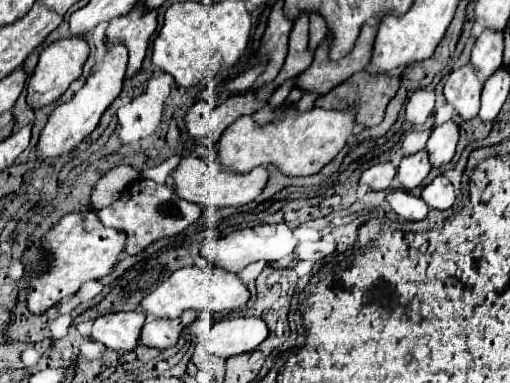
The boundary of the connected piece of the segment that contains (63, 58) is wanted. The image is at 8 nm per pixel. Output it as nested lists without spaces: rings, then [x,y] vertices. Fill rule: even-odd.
[[[81,37],[59,39],[55,43],[51,43],[49,47],[45,47],[39,55],[39,63],[27,85],[27,103],[31,107],[45,107],[45,105],[53,103],[55,99],[59,99],[63,95],[63,91],[71,85],[71,81],[75,81],[81,75],[81,69],[83,69],[83,63],[87,57],[89,57],[89,45]]]

